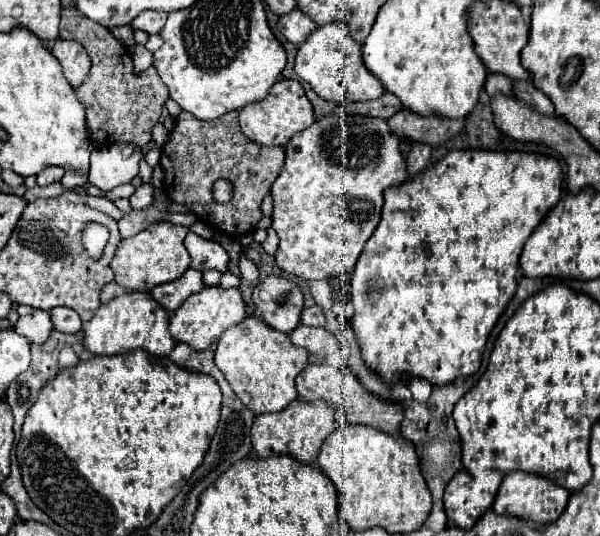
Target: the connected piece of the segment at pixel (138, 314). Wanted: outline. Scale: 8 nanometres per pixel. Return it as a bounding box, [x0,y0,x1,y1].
[84,292,176,356]

